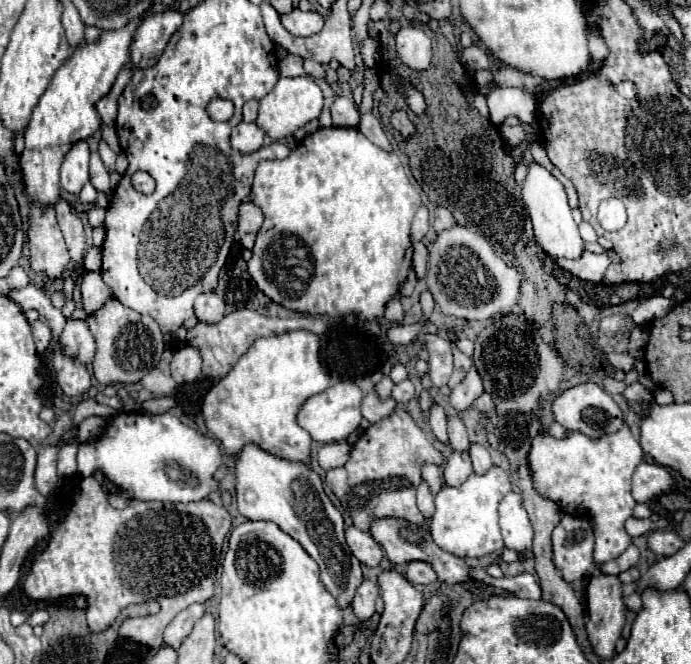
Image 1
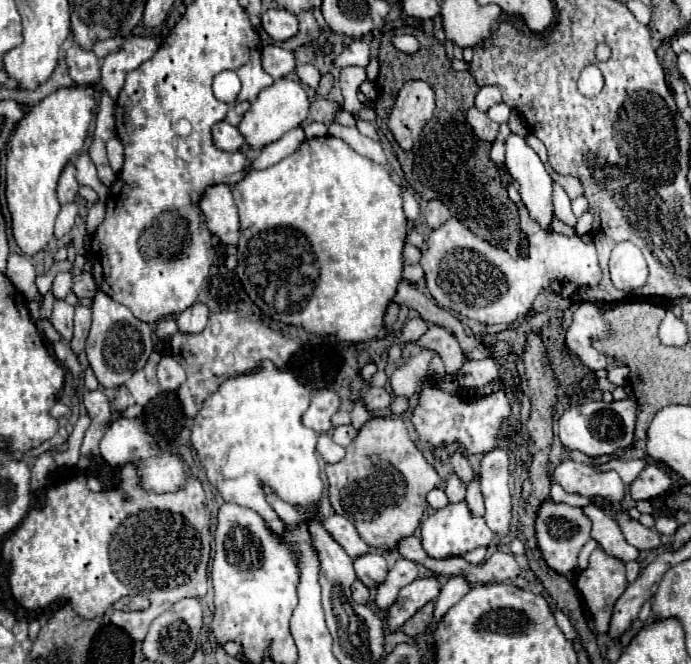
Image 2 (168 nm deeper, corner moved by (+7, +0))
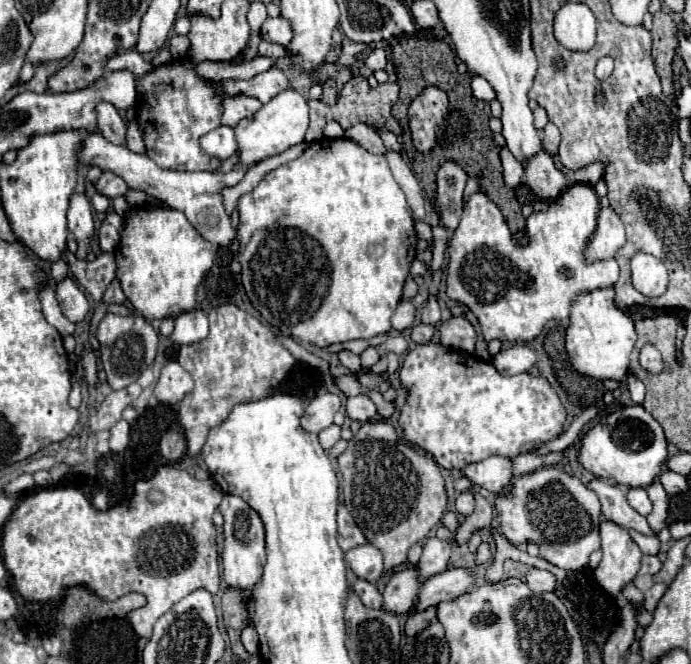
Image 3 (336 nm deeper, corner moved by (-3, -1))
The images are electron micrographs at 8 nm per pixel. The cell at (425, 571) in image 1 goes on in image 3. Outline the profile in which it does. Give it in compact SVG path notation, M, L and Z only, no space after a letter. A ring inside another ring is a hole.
M414 567L396 571L384 589L384 609L390 613L410 613L420 589L420 577Z

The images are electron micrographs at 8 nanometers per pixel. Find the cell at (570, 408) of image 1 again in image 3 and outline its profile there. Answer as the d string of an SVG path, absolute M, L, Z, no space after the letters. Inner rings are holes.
M642 405L622 407L608 413L598 423L594 423L578 443L578 461L582 467L592 471L596 477L612 479L614 483L628 487L650 485L666 459L668 449L664 431Z

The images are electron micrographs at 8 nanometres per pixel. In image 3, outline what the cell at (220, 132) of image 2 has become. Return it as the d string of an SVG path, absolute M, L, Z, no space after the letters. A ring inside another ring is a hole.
M222 125L222 127L218 127L218 129L210 131L210 133L206 133L200 139L200 145L202 145L202 149L208 155L218 157L218 159L228 159L228 157L232 157L238 151L234 129L226 127L226 125Z

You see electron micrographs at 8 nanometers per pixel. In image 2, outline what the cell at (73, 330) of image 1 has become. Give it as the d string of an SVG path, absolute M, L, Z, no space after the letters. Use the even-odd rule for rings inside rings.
M54 300L50 322L62 334L62 340L68 342L72 338L72 328L74 328L74 306L66 304L64 300Z

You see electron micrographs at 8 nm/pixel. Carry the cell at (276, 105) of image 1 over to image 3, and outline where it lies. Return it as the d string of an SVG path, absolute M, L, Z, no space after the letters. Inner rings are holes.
M286 89L278 93L270 103L266 103L260 111L256 111L252 117L242 119L236 125L236 141L240 147L240 163L242 165L252 165L258 161L264 161L272 155L278 155L298 143L304 141L306 129L310 121L310 107L308 101L294 89Z

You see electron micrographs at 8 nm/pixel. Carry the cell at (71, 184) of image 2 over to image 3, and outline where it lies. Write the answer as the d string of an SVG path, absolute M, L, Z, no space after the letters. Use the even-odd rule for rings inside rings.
M74 193L70 197L70 207L68 207L68 229L74 233L78 241L78 259L86 259L86 251L94 233L94 221L90 213L90 201L86 199L84 193Z

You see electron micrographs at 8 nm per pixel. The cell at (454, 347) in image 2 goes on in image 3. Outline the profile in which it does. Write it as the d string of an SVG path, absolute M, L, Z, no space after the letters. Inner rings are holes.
M416 325L412 329L412 341L418 343L418 345L428 343L428 341L432 341L434 333L436 333L436 327L434 325Z

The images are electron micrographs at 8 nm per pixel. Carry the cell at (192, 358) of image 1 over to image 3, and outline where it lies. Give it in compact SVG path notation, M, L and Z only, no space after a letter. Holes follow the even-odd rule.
M168 361L162 367L160 379L154 387L154 395L162 403L176 405L178 401L182 401L182 397L186 393L190 393L192 387L194 387L194 381L192 381L190 373L186 373L186 369L182 369L182 365L178 365L178 361Z

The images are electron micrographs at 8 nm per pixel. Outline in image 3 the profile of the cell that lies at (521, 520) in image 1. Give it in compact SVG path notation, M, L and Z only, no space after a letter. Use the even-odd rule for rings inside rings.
M492 455L480 463L472 463L472 465L464 467L464 475L472 483L482 485L484 489L488 489L494 495L500 495L516 479L512 475L512 459L498 457L498 455Z

